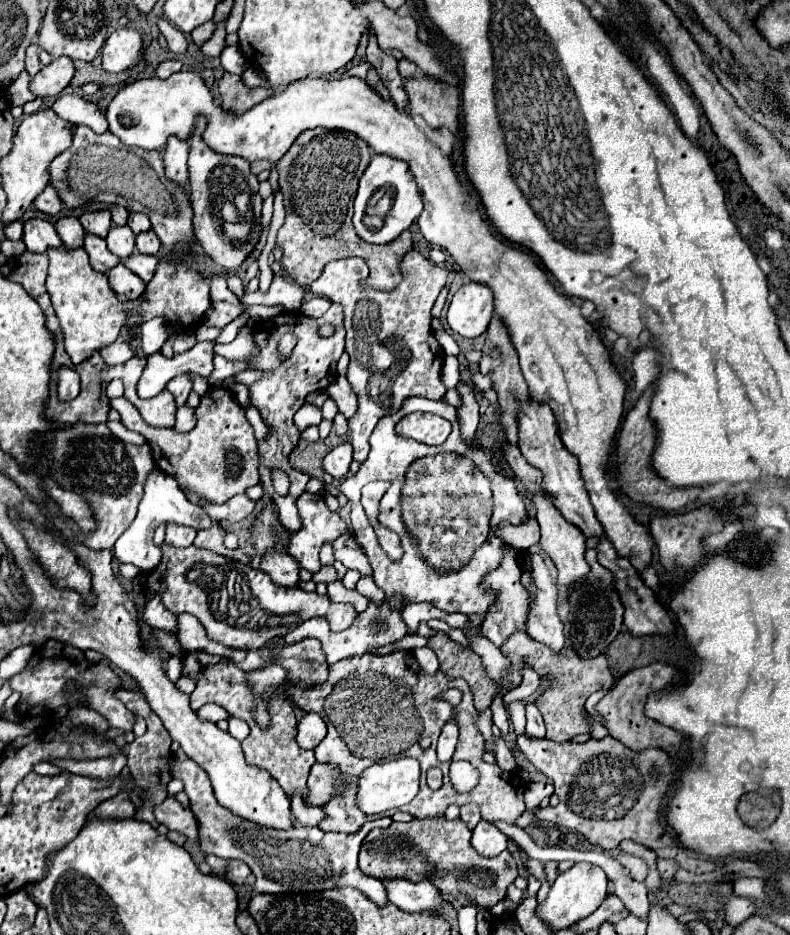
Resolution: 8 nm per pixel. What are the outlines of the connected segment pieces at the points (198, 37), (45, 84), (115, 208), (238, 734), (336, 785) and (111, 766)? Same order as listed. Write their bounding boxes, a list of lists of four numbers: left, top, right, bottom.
[[190,22,214,46],[30,56,74,98],[108,204,128,224],[228,718,250,742],[306,762,348,806],[54,756,126,780]]

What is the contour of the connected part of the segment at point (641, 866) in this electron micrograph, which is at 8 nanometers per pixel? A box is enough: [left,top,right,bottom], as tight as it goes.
[616,854,648,882]

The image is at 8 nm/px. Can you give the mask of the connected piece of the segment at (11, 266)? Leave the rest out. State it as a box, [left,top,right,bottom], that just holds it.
[4,252,58,330]

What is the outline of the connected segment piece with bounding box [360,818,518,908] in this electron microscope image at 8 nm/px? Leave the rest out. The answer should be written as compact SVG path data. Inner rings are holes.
M414 818L410 822L392 822L386 830L374 828L364 838L360 848L360 870L366 876L378 880L394 880L404 878L412 882L432 880L434 886L446 894L446 874L458 878L460 894L466 894L470 902L480 908L492 908L500 900L504 900L508 886L518 876L518 864L512 858L510 850L504 850L496 858L480 856L472 844L472 830L460 820L446 820L446 818ZM400 836L406 836L412 846L416 848L396 848Z

